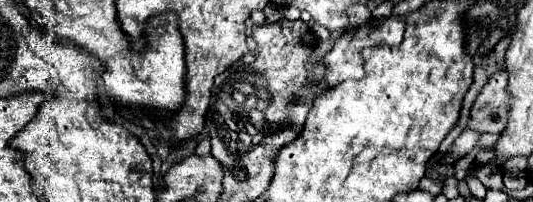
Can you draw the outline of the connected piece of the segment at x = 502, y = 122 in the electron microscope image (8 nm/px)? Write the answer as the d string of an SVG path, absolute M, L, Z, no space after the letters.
M495 71L479 91L471 111L467 129L479 133L499 133L507 125L507 71Z

